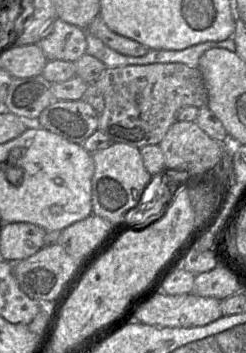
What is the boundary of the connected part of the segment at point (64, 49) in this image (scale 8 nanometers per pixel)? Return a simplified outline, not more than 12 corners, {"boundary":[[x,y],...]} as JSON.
{"boundary":[[56,18],[38,42],[47,60],[75,62],[85,30]]}

